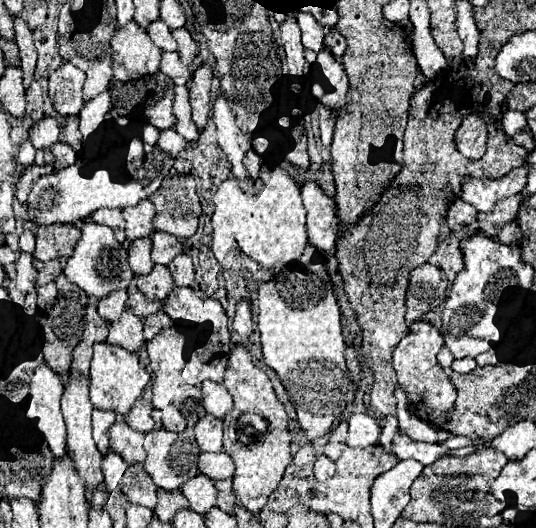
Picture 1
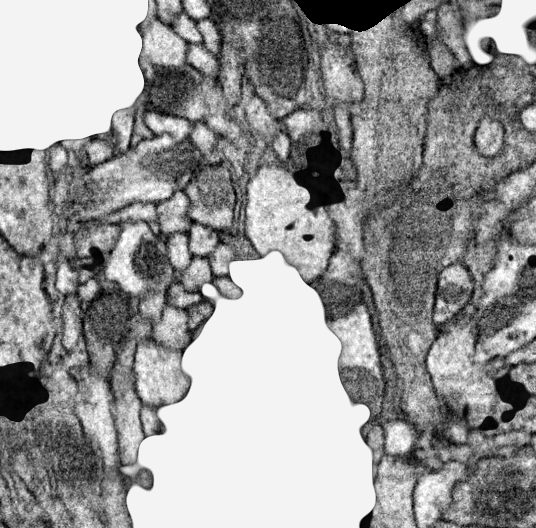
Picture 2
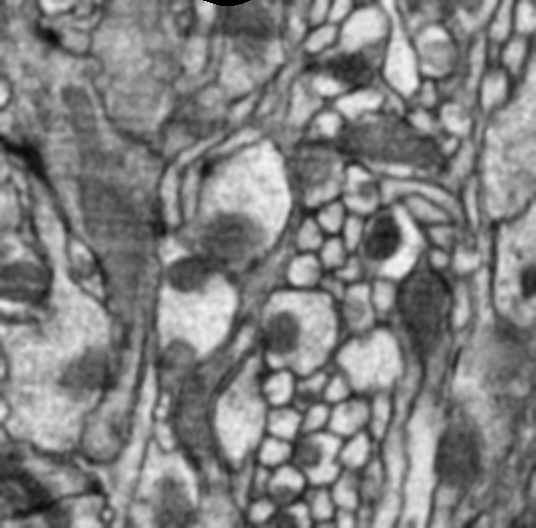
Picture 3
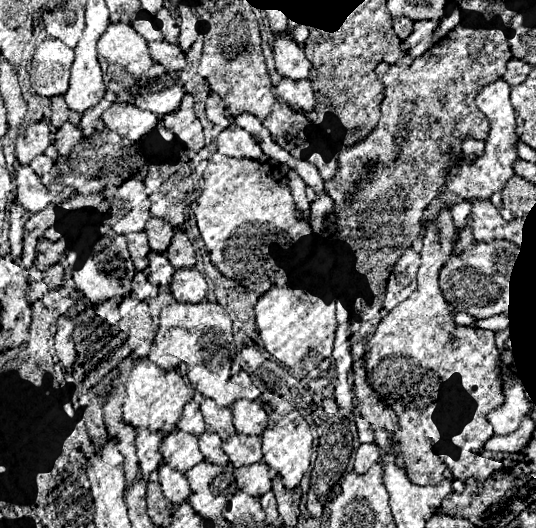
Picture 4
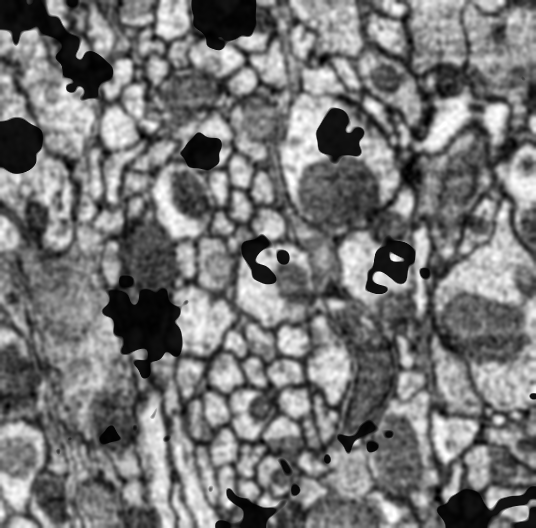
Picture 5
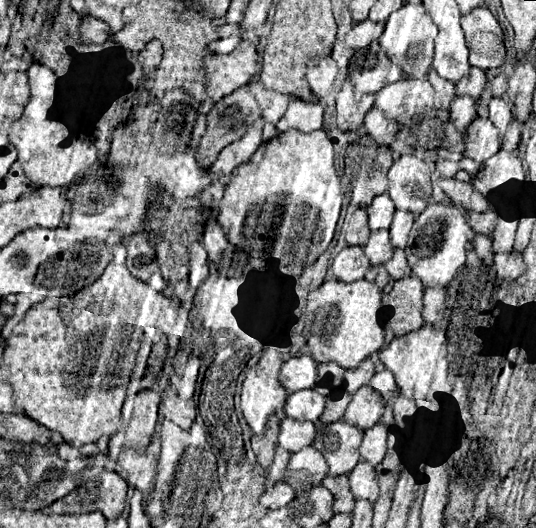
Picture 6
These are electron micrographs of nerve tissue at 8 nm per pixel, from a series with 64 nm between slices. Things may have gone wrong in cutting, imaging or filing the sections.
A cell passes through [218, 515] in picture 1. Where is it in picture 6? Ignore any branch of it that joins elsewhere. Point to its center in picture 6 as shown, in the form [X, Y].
[277, 496]

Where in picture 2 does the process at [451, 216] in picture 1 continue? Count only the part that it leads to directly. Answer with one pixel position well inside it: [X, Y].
[488, 228]

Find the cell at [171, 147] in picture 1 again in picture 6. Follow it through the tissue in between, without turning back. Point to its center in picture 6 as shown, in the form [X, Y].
[376, 128]

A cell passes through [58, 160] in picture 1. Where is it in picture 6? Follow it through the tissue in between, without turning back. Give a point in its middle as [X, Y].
[461, 108]

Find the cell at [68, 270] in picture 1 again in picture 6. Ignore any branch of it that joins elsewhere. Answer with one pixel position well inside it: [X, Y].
[436, 249]

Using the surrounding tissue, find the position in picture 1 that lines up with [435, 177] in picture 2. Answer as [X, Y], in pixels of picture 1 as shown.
[414, 174]

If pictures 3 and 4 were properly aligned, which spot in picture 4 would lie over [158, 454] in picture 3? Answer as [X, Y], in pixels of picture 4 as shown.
[369, 479]

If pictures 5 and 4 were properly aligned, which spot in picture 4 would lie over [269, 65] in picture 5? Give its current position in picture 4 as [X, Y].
[185, 127]

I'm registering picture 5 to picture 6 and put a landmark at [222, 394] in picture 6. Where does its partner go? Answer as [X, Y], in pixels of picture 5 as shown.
[369, 363]

